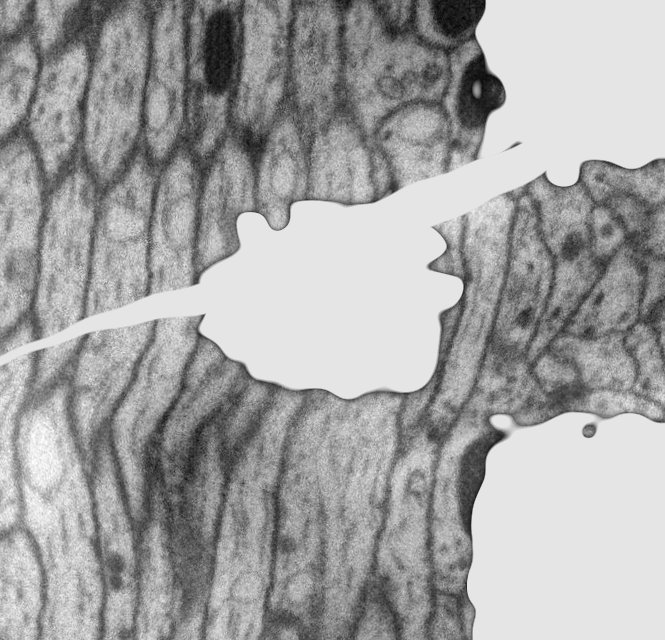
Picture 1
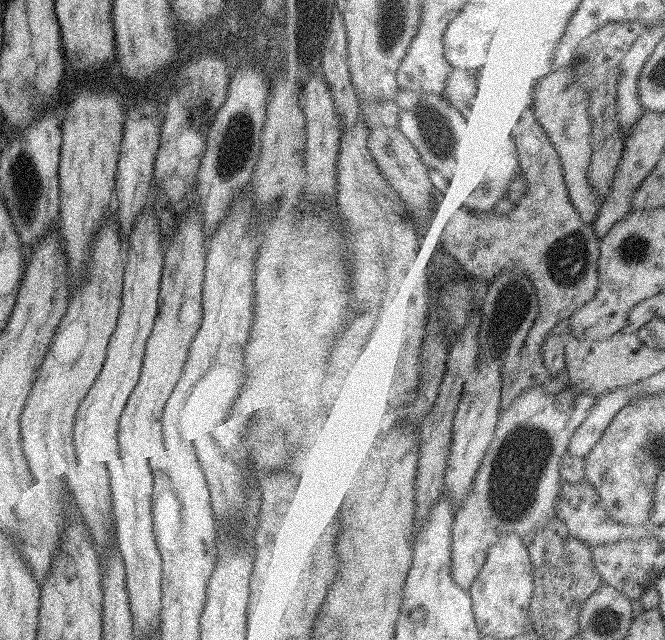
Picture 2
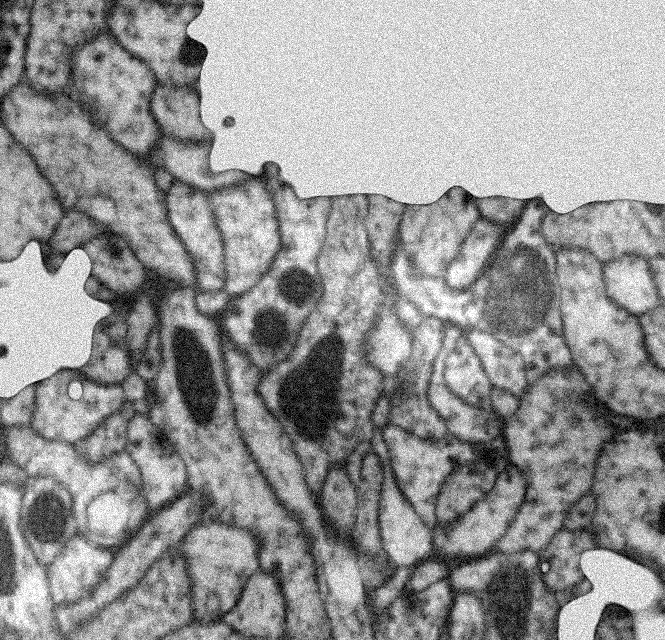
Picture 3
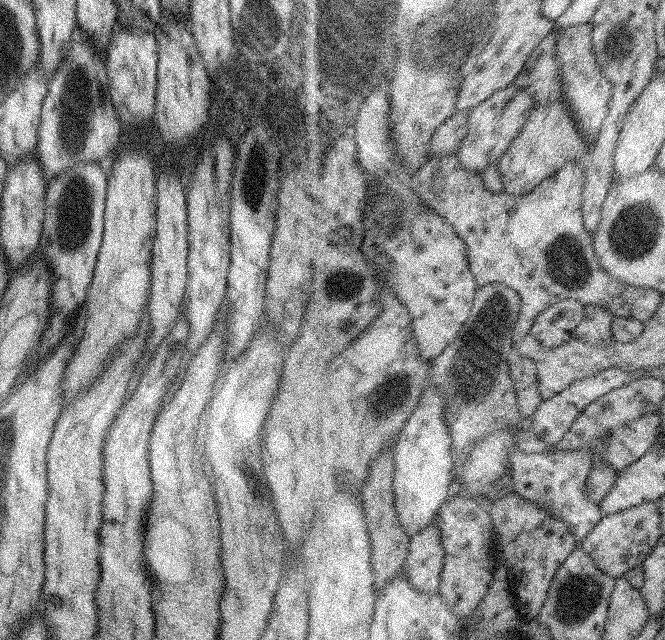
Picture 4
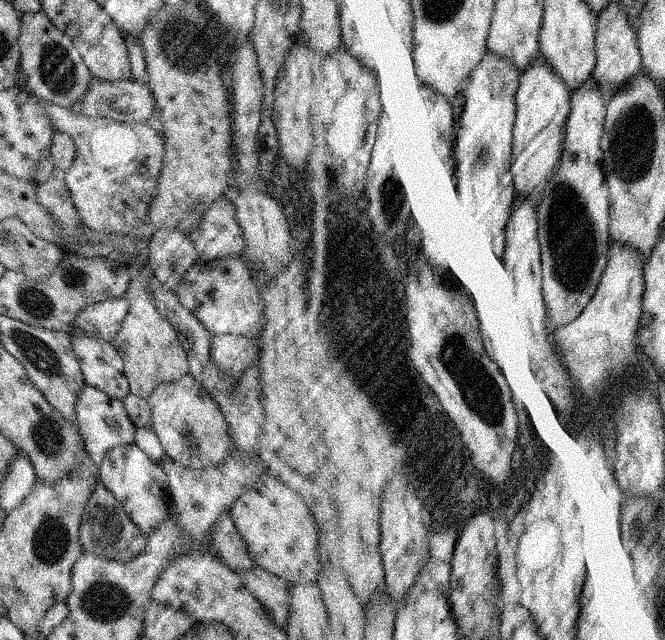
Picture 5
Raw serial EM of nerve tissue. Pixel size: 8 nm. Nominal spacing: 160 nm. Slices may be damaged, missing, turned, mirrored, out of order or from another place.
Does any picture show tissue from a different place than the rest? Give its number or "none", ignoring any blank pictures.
3

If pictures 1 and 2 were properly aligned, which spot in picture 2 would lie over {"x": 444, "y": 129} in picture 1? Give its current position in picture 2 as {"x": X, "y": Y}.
{"x": 416, "y": 158}

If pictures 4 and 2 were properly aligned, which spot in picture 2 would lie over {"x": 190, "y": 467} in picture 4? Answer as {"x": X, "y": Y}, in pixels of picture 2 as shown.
{"x": 185, "y": 458}

